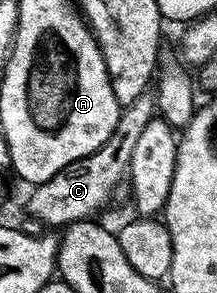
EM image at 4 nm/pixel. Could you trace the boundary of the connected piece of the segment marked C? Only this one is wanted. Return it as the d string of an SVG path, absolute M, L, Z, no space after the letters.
M145 94L134 98L134 102L130 102L121 111L120 121L116 123L116 129L110 134L108 141L94 150L94 154L75 160L73 164L54 174L54 178L35 185L29 191L32 193L28 196L27 215L40 220L45 226L67 226L79 220L93 219L95 212L111 198L120 179L125 179L130 166L130 154L134 154L134 145L138 143L146 122L153 120L157 112L155 95Z

